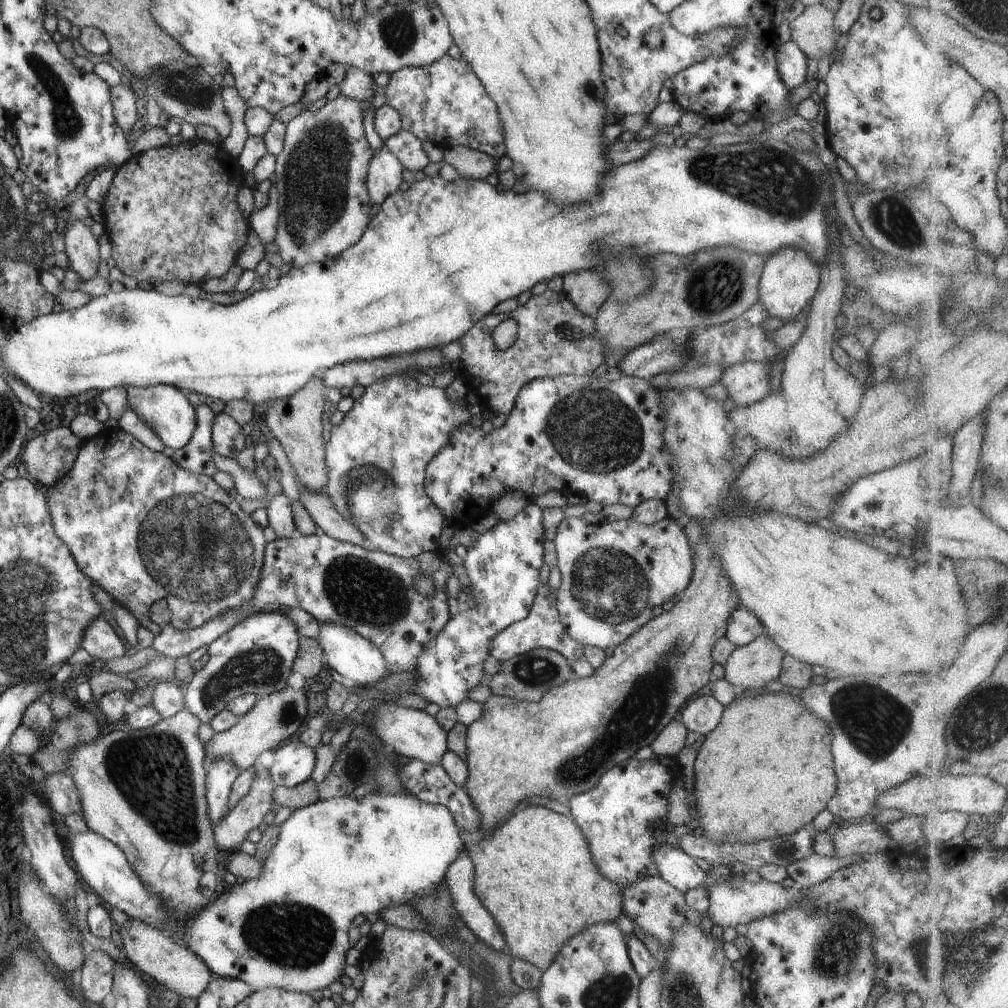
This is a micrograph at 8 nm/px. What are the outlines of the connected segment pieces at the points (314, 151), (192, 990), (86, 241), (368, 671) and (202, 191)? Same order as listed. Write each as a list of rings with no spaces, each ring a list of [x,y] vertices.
[[[338,95],[319,110],[301,111],[285,124],[283,147],[275,157],[275,171],[271,178],[276,180],[278,192],[278,218],[273,242],[279,249],[282,263],[291,269],[337,257],[356,244],[367,229],[372,204],[366,190],[366,177],[373,153],[363,132],[362,111],[363,105]]]
[[[128,918],[120,928],[121,932],[117,943],[125,953],[126,958],[138,970],[142,970],[154,978],[158,985],[175,992],[180,998],[196,1000],[211,981],[211,972],[187,946],[172,939],[166,933],[159,932],[157,928],[151,928],[151,924]]]
[[[82,221],[67,222],[65,232],[65,253],[68,267],[81,281],[86,281],[97,274],[98,240]]]
[[[322,621],[318,626],[319,631],[315,640],[323,654],[327,656],[328,667],[344,677],[346,682],[359,686],[374,686],[376,681],[386,676],[382,655],[374,645],[371,645],[371,642],[364,640],[353,630],[330,621]]]
[[[196,138],[132,155],[116,168],[101,204],[105,234],[110,241],[110,264],[124,276],[151,285],[162,281],[180,281],[200,286],[207,280],[220,278],[235,264],[236,255],[250,229],[236,200],[238,191],[244,187],[245,176],[236,158],[230,156],[221,144]]]

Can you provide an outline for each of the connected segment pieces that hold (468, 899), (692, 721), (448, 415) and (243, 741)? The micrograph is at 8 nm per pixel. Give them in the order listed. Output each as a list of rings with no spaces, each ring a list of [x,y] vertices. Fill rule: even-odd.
[[[464,848],[444,875],[455,913],[478,940],[487,944],[493,951],[507,952],[498,924],[494,922],[472,892],[472,875],[473,866]]]
[[[699,696],[695,700],[688,701],[681,710],[681,722],[686,730],[703,738],[708,732],[717,726],[724,706],[712,696]]]
[[[410,372],[398,373],[390,375],[373,382],[365,387],[363,394],[354,400],[353,407],[341,420],[341,424],[331,426],[331,434],[327,440],[324,449],[325,467],[328,471],[328,484],[324,488],[326,496],[332,501],[335,509],[342,515],[347,516],[348,520],[367,538],[370,548],[396,555],[399,557],[415,557],[426,551],[440,551],[439,538],[441,529],[443,528],[443,512],[433,504],[424,492],[424,470],[426,465],[449,443],[452,431],[467,423],[473,413],[474,408],[471,406],[463,406],[458,402],[451,401],[444,390],[435,388],[435,386],[422,386],[417,382],[415,376]]]
[[[286,685],[278,692],[259,697],[254,706],[239,716],[233,726],[224,732],[213,734],[204,745],[205,761],[210,763],[218,757],[228,757],[232,766],[241,771],[246,770],[263,750],[275,750],[283,740],[296,736],[303,728],[305,714],[306,699],[301,689],[297,690]]]

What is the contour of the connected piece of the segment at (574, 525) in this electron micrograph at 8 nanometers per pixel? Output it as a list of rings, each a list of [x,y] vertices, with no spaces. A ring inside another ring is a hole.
[[[669,516],[652,525],[637,524],[630,518],[627,520],[615,520],[615,522],[602,521],[598,524],[587,524],[582,518],[563,518],[552,539],[555,555],[556,566],[560,573],[560,586],[556,589],[556,612],[558,613],[559,623],[564,632],[577,643],[584,647],[596,647],[599,649],[618,646],[623,640],[626,640],[631,634],[643,627],[653,617],[653,608],[655,606],[668,606],[673,596],[681,593],[687,586],[692,574],[692,559],[690,545],[684,534],[682,522],[673,520]]]

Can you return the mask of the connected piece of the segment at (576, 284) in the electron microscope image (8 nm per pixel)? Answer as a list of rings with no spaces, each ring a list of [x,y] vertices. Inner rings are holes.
[[[571,272],[564,275],[562,291],[580,314],[595,318],[601,304],[606,302],[609,288],[595,272]]]

